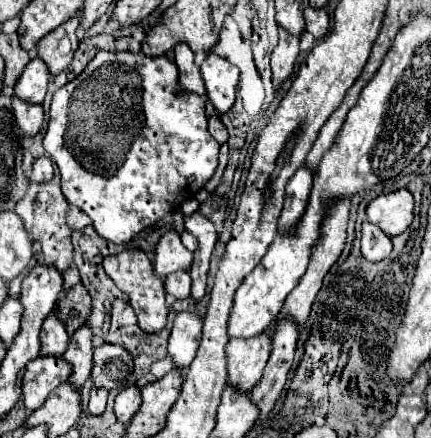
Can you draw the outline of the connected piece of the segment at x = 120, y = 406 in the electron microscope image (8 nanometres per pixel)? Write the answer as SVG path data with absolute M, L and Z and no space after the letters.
M128 386L124 388L114 402L114 414L120 422L128 422L140 408L142 404L142 396L140 396L140 388L138 386Z

